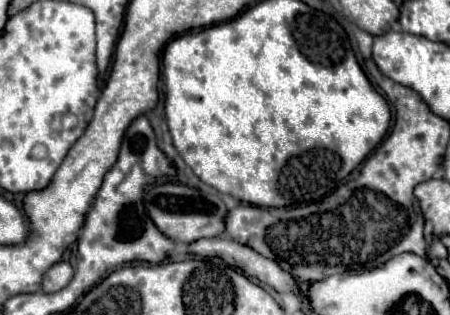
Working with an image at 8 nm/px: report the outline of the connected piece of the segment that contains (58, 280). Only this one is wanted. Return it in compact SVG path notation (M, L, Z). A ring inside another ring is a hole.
M59 261L45 273L45 277L43 277L43 291L45 293L61 291L71 279L73 279L73 267L67 261Z

